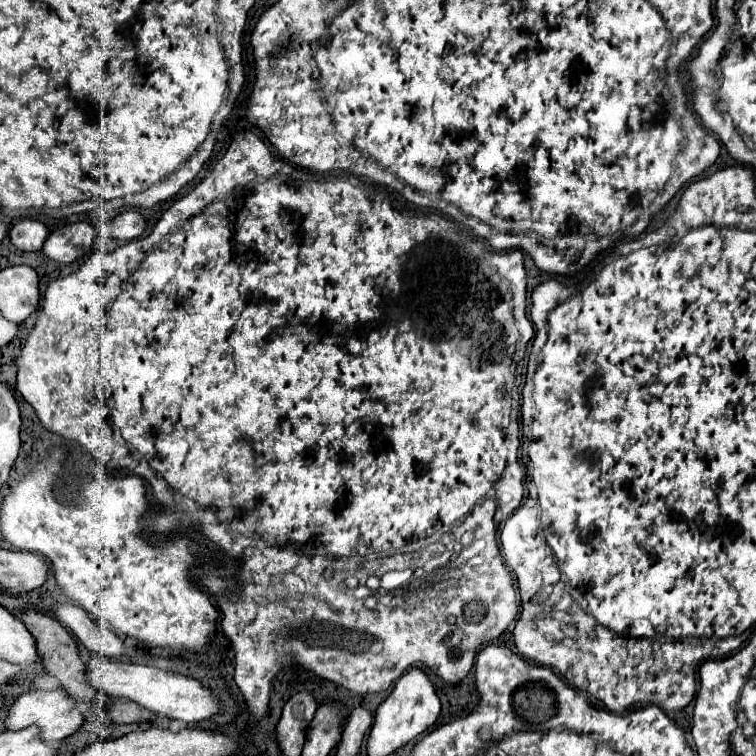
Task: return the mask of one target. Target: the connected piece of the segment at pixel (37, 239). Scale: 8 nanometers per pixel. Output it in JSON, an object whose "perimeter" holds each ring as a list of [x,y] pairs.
{"perimeter":[[[37,219],[17,221],[9,231],[11,243],[21,251],[41,251],[47,237],[49,229]]]}

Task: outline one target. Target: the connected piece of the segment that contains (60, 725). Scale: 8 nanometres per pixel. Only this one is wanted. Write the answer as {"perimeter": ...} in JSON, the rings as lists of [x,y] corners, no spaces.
{"perimeter":[[[57,687],[53,691],[33,689],[33,691],[21,695],[13,703],[13,707],[9,709],[9,715],[5,719],[5,725],[7,725],[7,729],[15,731],[15,729],[25,729],[25,727],[29,727],[33,723],[39,725],[45,741],[57,741],[57,739],[65,739],[65,737],[73,735],[83,725],[83,713],[73,703],[73,699],[67,695],[67,691],[63,687]]]}

